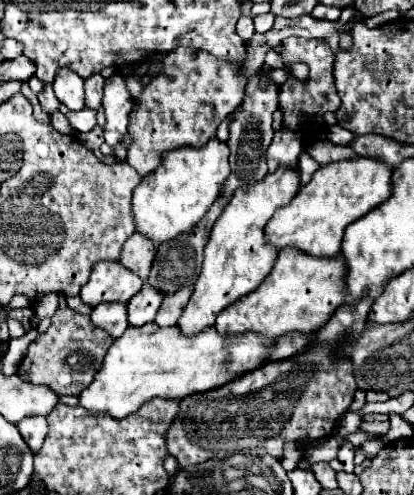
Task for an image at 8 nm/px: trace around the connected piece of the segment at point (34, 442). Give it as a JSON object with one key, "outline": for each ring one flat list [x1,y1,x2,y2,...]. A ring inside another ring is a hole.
{"outline":[[35,416,35,418,29,418,29,420,21,420,17,424,23,440,29,444,29,448,33,452,39,452,45,438,47,438,47,420,43,416]]}

